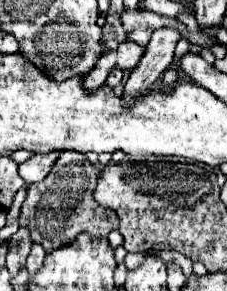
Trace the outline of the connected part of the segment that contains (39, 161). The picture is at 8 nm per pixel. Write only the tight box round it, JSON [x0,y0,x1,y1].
[20,152,58,186]

